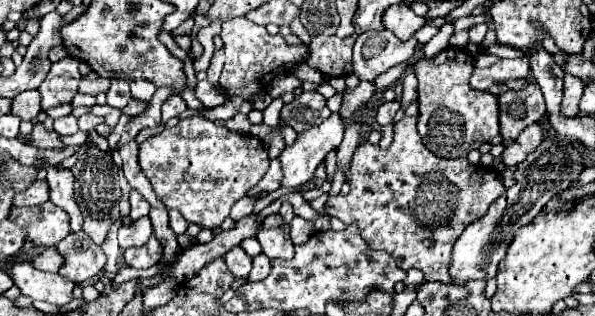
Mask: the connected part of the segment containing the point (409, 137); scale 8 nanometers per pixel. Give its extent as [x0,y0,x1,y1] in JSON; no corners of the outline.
[325,117,505,284]

